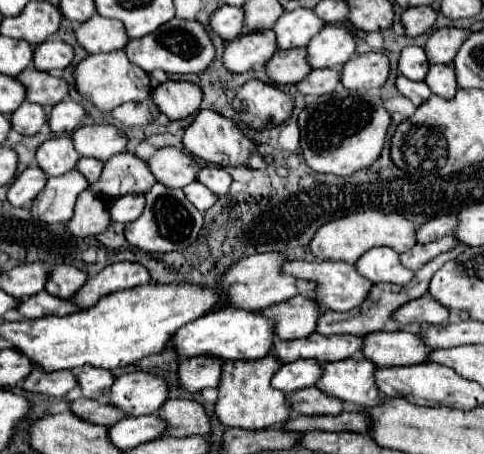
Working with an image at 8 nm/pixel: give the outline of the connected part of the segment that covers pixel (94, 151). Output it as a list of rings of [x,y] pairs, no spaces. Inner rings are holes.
[[[82,125],[74,131],[72,141],[82,157],[108,161],[112,155],[126,151],[128,137],[114,125]]]

